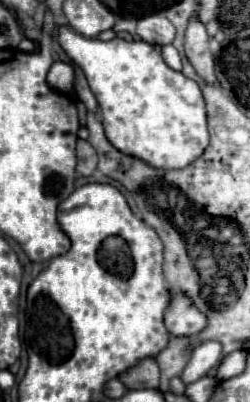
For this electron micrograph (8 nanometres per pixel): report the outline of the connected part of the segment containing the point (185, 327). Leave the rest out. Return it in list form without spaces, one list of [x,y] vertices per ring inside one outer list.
[[[175,295],[171,299],[169,311],[165,315],[165,325],[169,333],[189,337],[199,333],[203,329],[203,323],[203,313],[191,303],[191,299],[187,299],[185,295]]]

